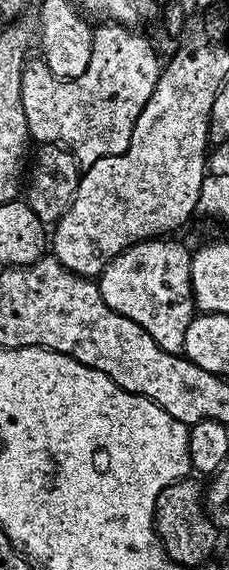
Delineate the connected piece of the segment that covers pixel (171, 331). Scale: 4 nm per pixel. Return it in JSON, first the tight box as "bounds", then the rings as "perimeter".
{"bounds":[98,237,196,354],"perimeter":[[[167,237],[150,238],[127,246],[118,256],[114,256],[104,266],[104,271],[98,275],[98,285],[102,292],[102,300],[114,312],[134,320],[162,348],[171,354],[183,354],[186,344],[186,330],[190,328],[192,319],[196,317],[196,299],[192,288],[192,255],[191,249],[187,250],[180,242],[168,242]]]}

